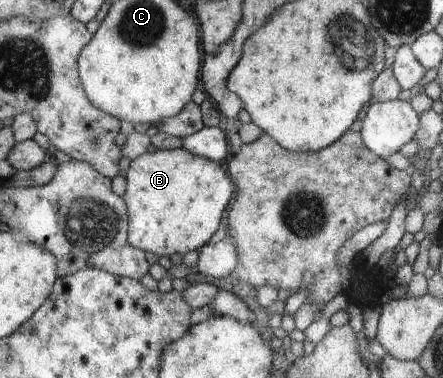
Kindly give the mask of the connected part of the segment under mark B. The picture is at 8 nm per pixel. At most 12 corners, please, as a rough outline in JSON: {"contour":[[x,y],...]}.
{"contour":[[180,149],[131,160],[129,242],[156,256],[204,246],[235,184]]}

